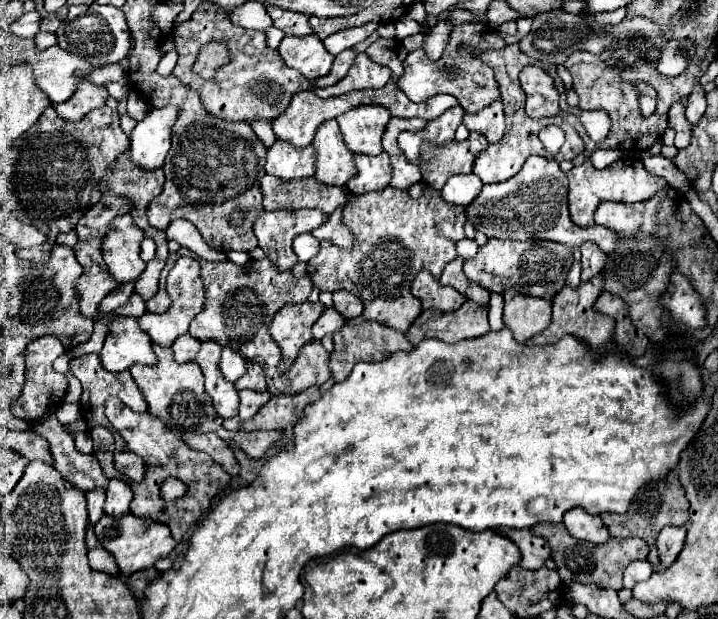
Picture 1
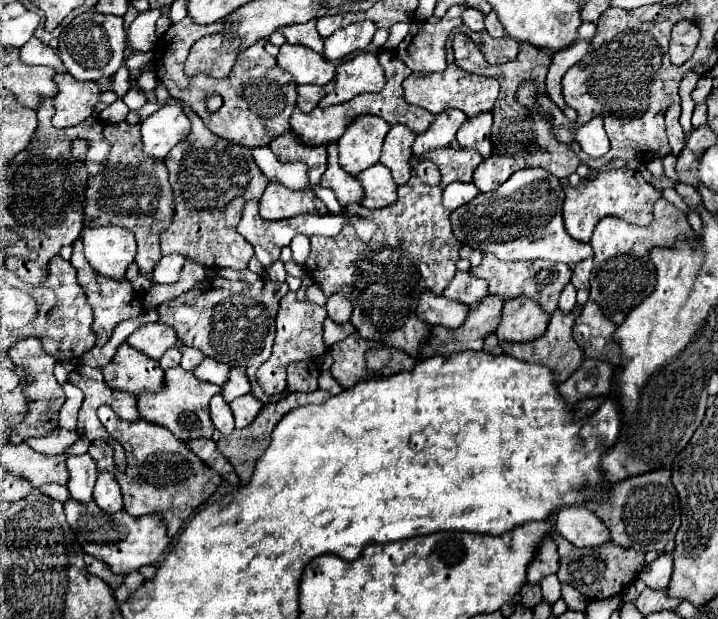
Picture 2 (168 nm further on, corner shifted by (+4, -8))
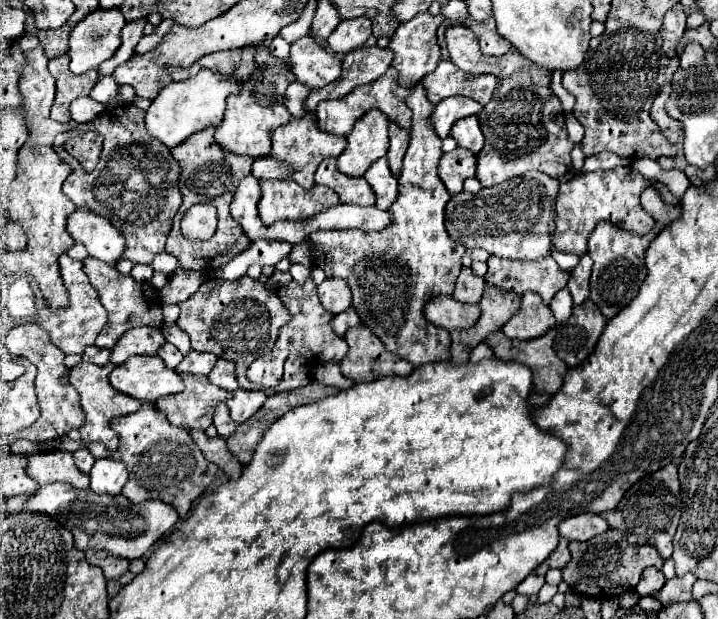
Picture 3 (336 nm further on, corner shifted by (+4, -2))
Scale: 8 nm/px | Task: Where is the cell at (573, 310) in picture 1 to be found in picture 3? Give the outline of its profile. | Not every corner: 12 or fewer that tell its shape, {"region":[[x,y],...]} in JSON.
{"region":[[555,330],[533,340],[499,332],[483,342],[495,358],[525,364],[533,392],[555,394],[567,364],[555,354]]}

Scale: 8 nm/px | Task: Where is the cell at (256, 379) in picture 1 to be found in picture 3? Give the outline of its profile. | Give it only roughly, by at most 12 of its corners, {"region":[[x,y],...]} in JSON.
{"region":[[217,360],[207,376],[215,386],[237,390],[233,362]]}

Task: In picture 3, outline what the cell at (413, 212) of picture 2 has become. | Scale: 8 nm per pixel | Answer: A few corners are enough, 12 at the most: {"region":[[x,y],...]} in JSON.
{"region":[[423,84],[395,222],[315,232],[317,266],[353,290],[385,348],[413,364],[449,360],[451,334],[423,310],[455,290]]}

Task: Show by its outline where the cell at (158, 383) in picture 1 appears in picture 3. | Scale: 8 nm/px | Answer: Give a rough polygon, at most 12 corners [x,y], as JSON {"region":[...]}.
{"region":[[187,374],[183,394],[155,406],[173,426],[207,430],[233,392]]}

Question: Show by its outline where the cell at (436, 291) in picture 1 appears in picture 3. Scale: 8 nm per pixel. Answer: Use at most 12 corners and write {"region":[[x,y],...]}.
{"region":[[439,296],[425,316],[439,328],[471,328],[479,320],[477,304]]}

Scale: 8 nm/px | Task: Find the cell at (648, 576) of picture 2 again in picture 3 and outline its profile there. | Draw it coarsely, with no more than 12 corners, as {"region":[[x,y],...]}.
{"region":[[643,570],[635,592],[651,596],[665,584],[663,572]]}

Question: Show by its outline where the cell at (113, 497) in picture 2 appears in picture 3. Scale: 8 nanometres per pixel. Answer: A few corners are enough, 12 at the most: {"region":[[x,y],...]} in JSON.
{"region":[[95,460],[93,492],[121,494],[129,472],[121,460]]}

